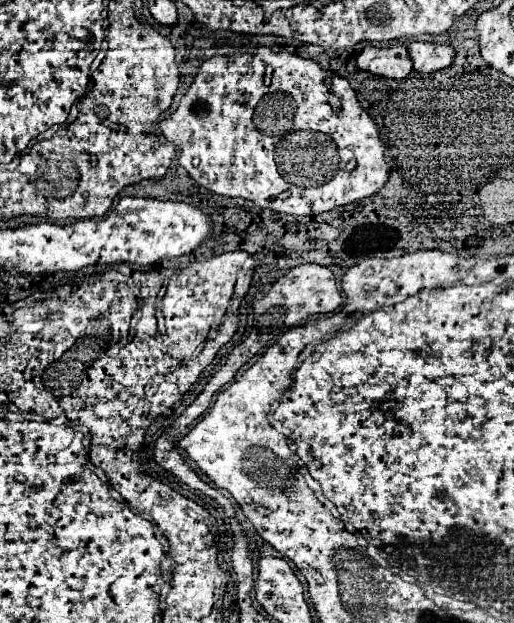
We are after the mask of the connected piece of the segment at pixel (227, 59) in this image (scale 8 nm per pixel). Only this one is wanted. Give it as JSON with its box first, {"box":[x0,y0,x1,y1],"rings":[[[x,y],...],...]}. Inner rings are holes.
{"box":[159,46,389,216],"rings":[[[267,46],[205,60],[179,108],[161,120],[159,128],[177,146],[179,164],[199,186],[219,196],[251,200],[273,212],[295,212],[295,216],[327,212],[375,194],[389,178],[379,128],[357,102],[349,82],[323,70],[315,60],[271,52]],[[283,192],[289,192],[295,202],[281,202],[279,194]]]}

